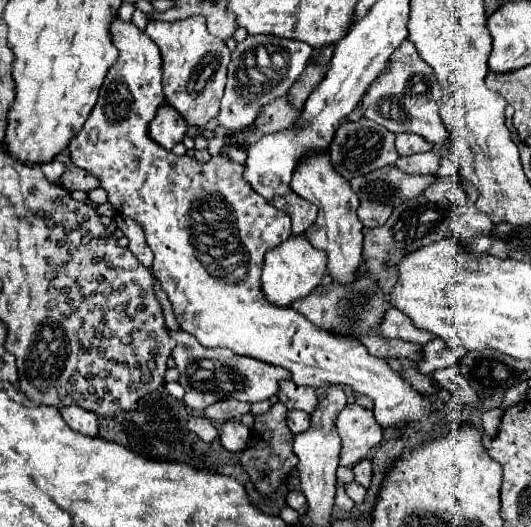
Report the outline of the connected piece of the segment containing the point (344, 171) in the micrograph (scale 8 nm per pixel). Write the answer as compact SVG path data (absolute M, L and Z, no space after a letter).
M360 118L356 122L346 122L338 128L338 132L328 148L332 166L340 176L350 180L354 176L364 176L372 170L394 164L398 160L398 152L394 150L394 138L396 136L392 132L388 132L384 126L380 126L378 122L372 122L366 118Z

